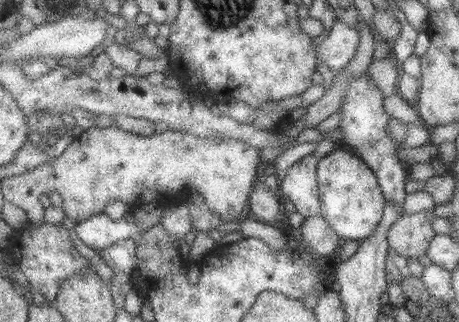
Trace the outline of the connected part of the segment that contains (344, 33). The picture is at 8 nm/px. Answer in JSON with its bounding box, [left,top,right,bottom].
[316,20,359,72]

